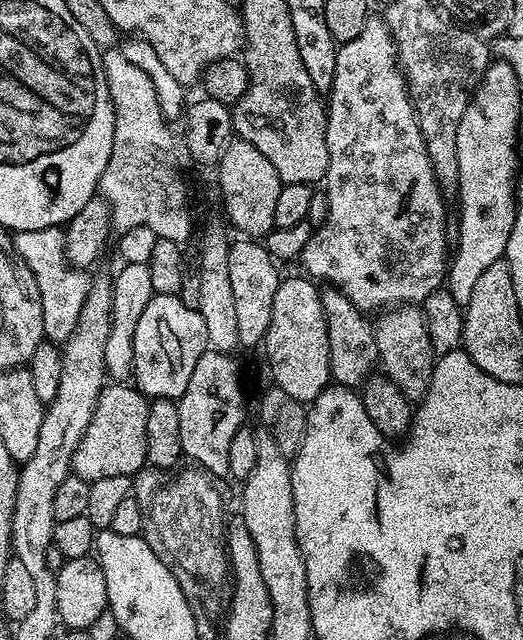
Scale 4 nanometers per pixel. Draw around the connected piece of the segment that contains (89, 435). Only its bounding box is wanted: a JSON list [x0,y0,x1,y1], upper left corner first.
[73,384,150,483]

